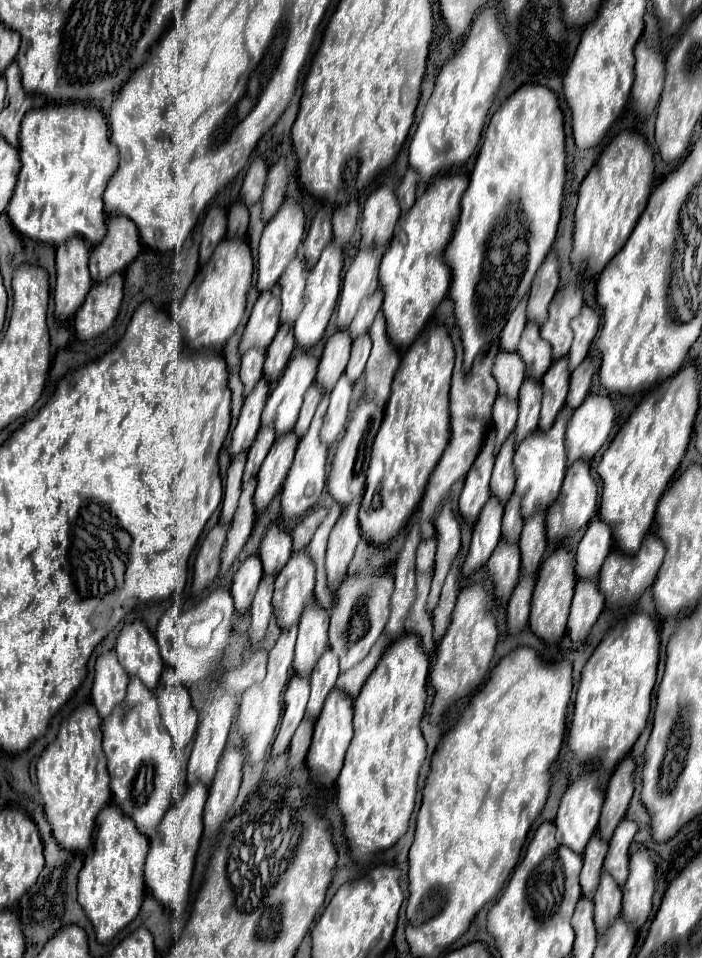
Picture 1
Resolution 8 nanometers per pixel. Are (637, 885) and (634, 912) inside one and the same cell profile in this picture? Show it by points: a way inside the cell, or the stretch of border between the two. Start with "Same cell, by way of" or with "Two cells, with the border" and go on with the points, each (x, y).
Same cell, by way of (635, 899)

